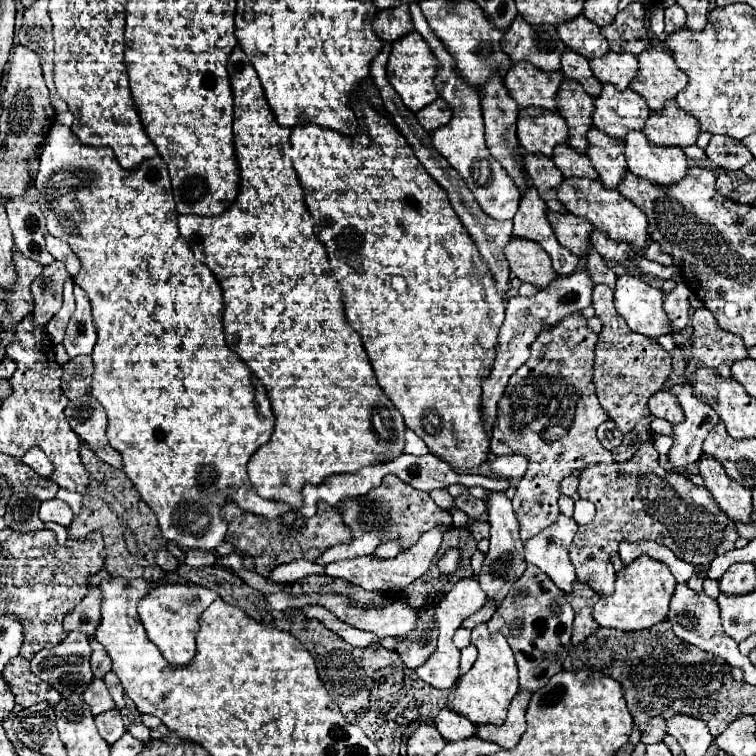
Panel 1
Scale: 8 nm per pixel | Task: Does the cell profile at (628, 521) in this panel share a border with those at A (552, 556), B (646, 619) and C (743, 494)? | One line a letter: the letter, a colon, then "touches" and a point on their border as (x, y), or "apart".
A: touches (569, 555)
B: touches (613, 589)
C: touches (717, 504)

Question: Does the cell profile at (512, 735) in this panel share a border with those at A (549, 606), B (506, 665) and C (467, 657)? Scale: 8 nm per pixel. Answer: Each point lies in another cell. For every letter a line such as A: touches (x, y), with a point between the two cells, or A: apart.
A: touches (527, 690)
B: touches (506, 715)
C: apart

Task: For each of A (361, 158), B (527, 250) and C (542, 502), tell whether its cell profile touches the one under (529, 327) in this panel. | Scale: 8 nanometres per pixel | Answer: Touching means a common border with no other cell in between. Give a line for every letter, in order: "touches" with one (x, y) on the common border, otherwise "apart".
A: touches (491, 369)
B: touches (549, 284)
C: touches (526, 362)

